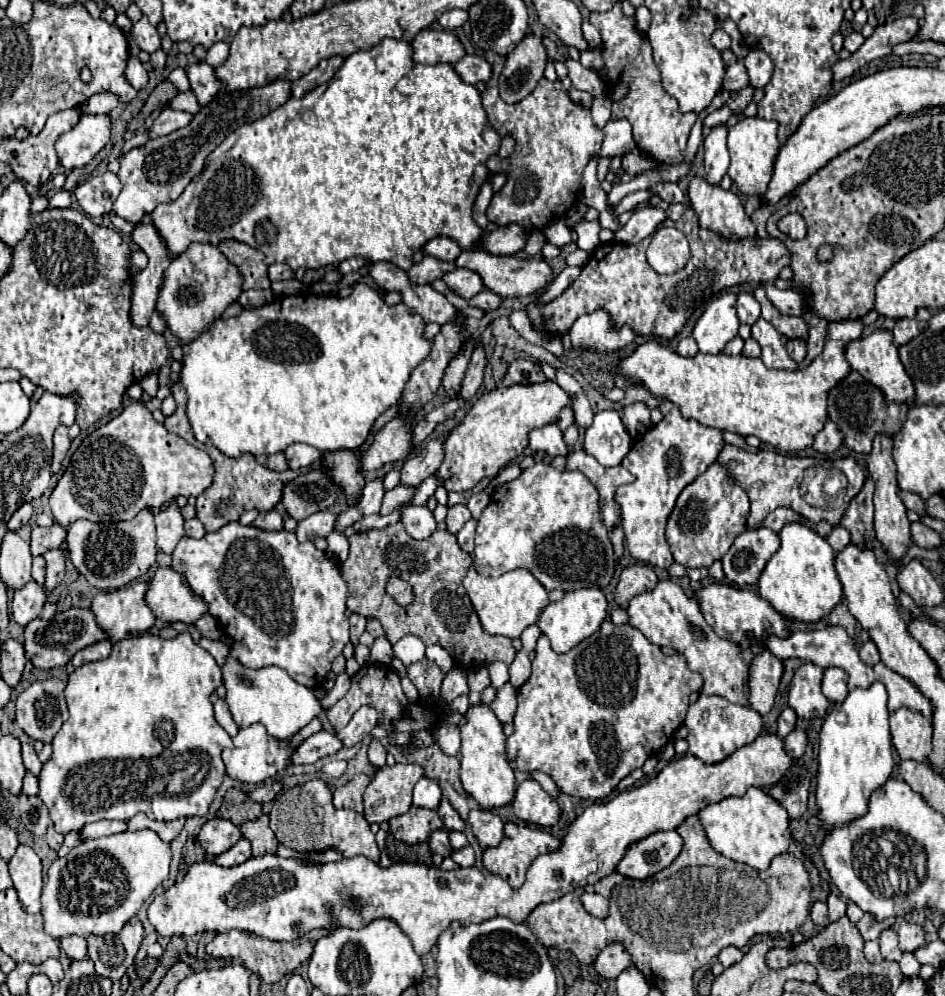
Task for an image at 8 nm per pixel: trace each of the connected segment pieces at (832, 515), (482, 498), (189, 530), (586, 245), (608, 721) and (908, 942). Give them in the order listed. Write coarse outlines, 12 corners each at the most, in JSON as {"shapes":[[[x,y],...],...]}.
{"shapes":[[[718,456],[750,496],[748,528],[790,508],[838,526],[866,476],[856,458]],[[486,490],[476,492],[468,500],[468,510],[472,518],[478,520],[482,510],[490,502]],[[198,518],[186,520],[186,536],[202,538],[206,528]],[[580,218],[574,226],[576,246],[592,254],[598,246],[598,222]],[[630,624],[542,634],[512,770],[610,796],[702,676]],[[900,922],[902,952],[924,946],[924,928],[916,922]]]}

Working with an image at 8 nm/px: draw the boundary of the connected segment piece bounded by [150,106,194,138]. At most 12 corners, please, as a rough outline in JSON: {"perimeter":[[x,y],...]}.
{"perimeter":[[166,106],[150,128],[150,138],[166,136],[192,122],[194,114]]}

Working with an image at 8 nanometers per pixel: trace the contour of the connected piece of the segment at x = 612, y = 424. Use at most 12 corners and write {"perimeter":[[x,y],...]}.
{"perimeter":[[616,410],[594,414],[584,452],[620,466],[632,448]]}

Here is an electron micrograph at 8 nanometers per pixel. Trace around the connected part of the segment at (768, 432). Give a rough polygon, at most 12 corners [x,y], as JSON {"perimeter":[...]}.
{"perimeter":[[860,320],[832,322],[798,372],[656,340],[610,374],[684,418],[812,446],[828,390],[852,370]]}

